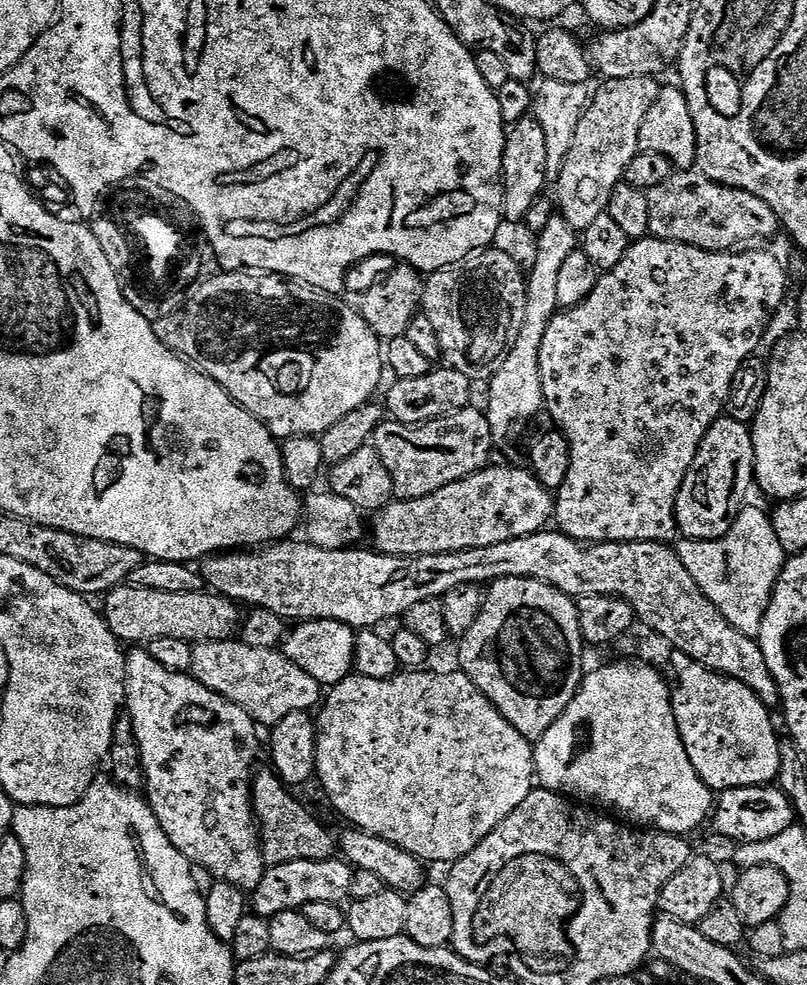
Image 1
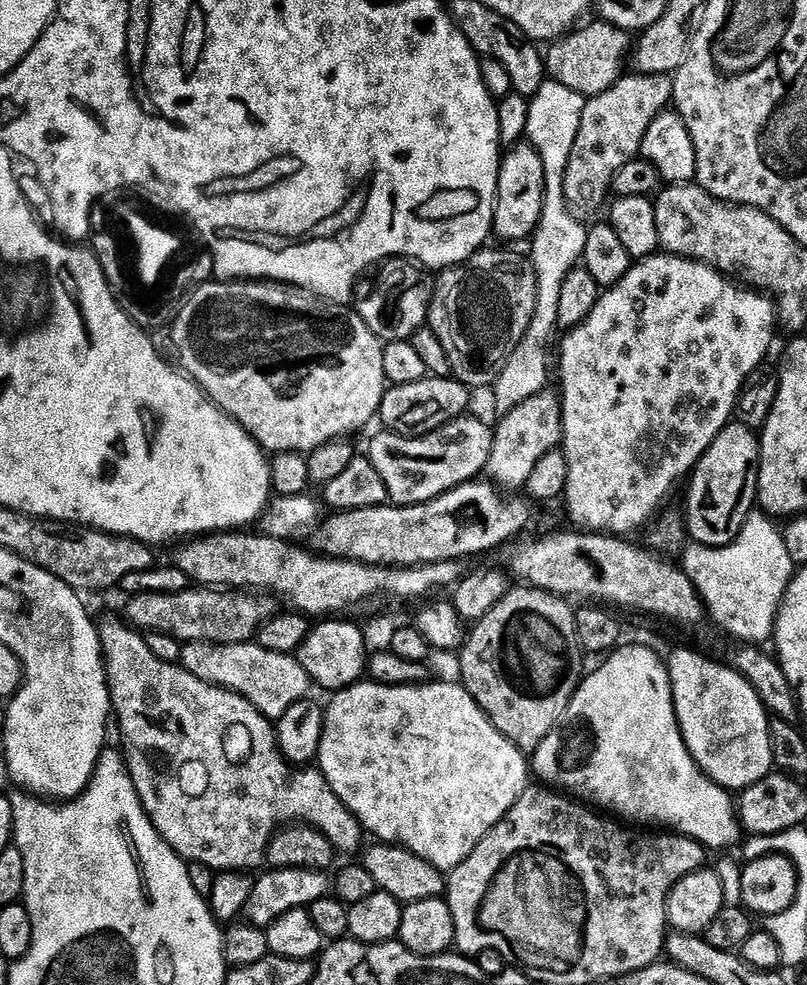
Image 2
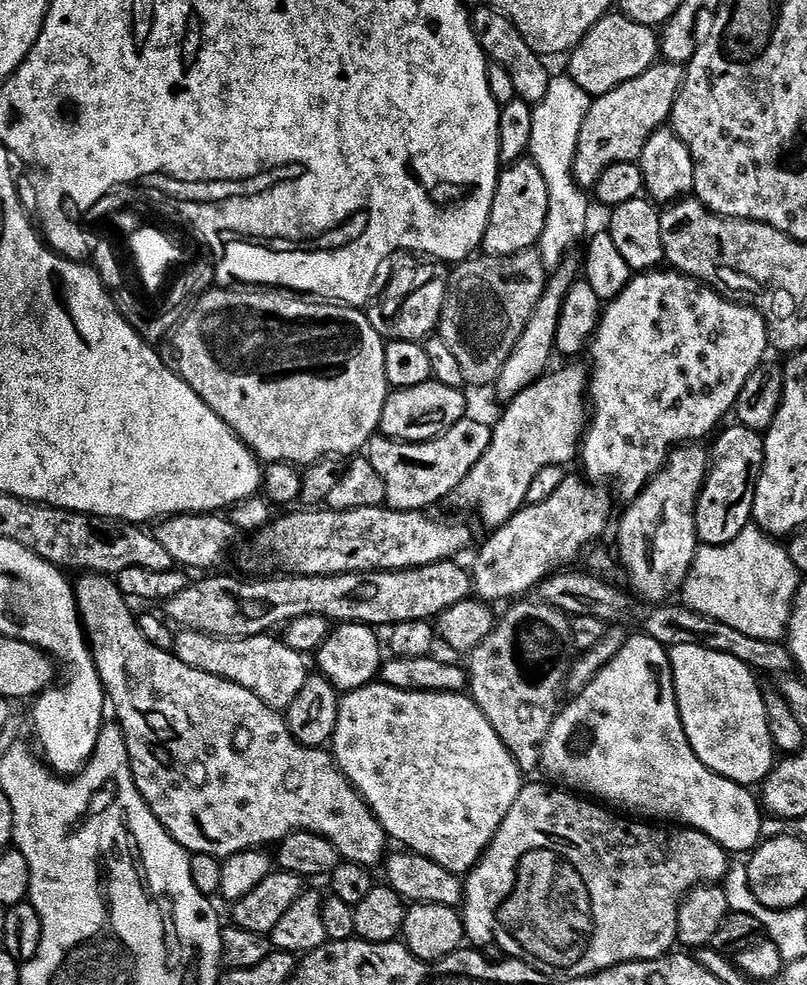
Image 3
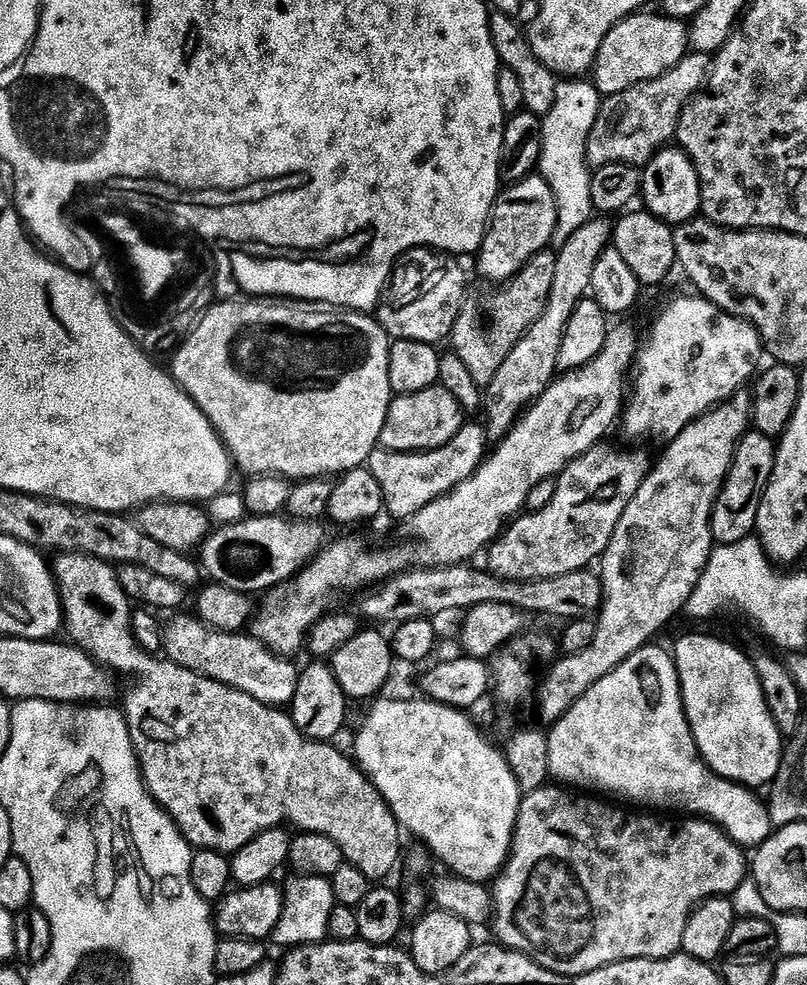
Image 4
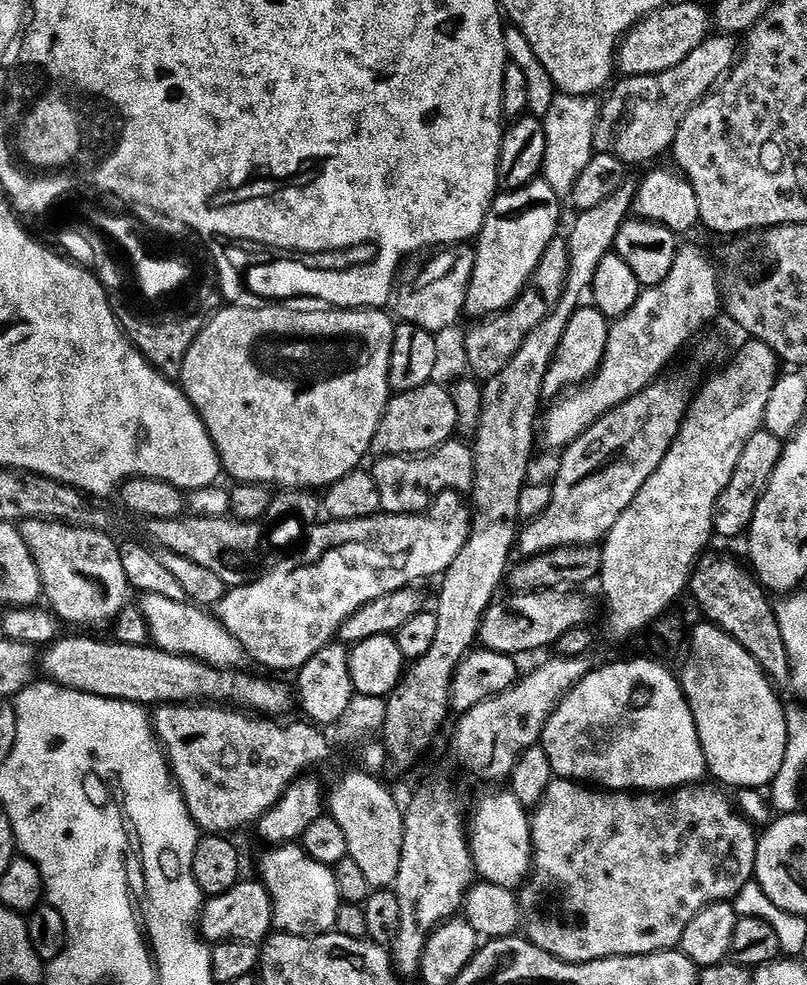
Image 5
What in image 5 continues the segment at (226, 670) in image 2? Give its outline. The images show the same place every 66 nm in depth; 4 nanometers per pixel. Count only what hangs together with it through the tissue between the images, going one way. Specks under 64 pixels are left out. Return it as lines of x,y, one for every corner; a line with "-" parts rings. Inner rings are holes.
141,593
136,600
150,632
153,647
171,656
190,657
200,660
213,668
236,670
246,660
244,648
223,625
205,609
189,601
168,600
165,596
154,593

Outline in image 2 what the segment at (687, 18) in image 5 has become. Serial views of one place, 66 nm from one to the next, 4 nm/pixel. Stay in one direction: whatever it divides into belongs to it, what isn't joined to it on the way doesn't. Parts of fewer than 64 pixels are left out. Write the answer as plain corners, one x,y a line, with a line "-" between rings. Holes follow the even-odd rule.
593,19
593,24
585,28
577,27
547,45
544,56
544,67
547,75
553,80
562,82
562,86
570,86
570,90
578,90
585,98
591,98
610,90
614,82
618,82
625,71
624,59
629,59
634,40
629,33
605,20

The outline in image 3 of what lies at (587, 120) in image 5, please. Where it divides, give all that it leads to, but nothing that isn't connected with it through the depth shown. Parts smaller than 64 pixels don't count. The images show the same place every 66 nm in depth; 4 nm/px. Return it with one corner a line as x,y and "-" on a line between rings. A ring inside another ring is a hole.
556,74
550,82
550,90
546,90
546,98
532,109
528,151
530,159
542,170
542,178
546,178
548,191
546,230
542,230
538,251
542,262
549,270
559,268
560,263
573,251
572,247
589,235
589,193
576,183
572,171
574,156
578,150
578,134
582,134
582,122
586,122
586,114
592,102
593,97
588,96
586,90
582,90
582,86
578,86
578,82
574,82
571,76

